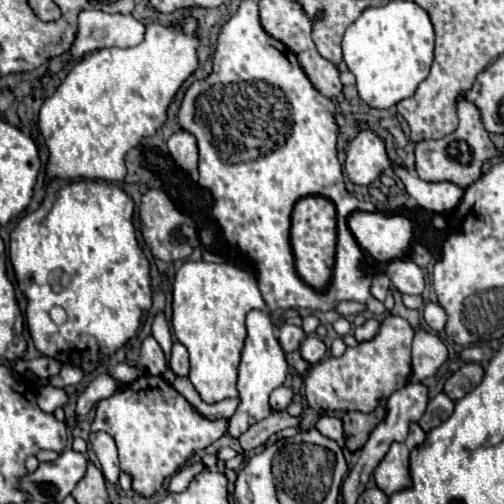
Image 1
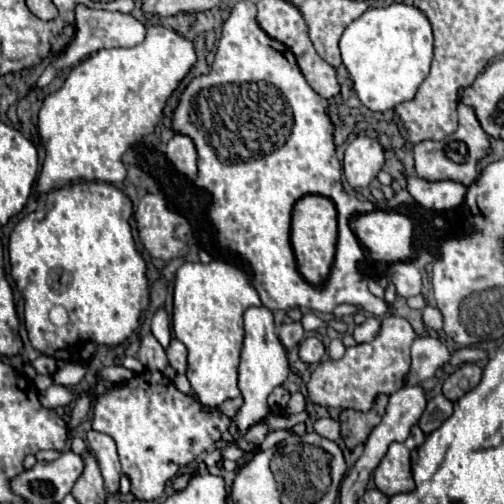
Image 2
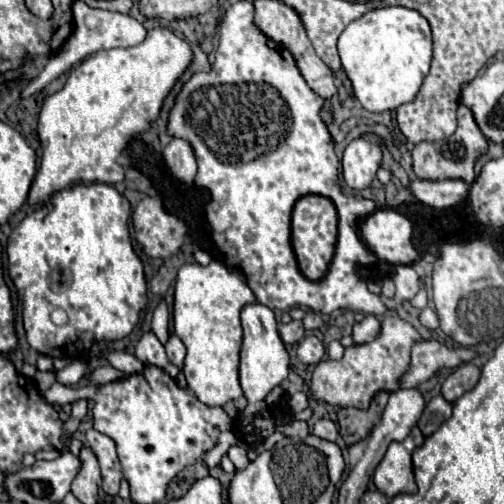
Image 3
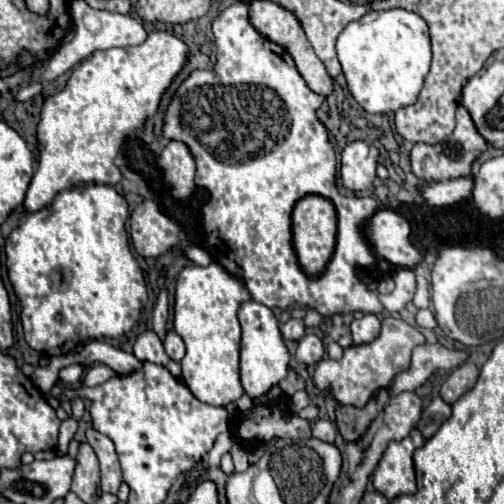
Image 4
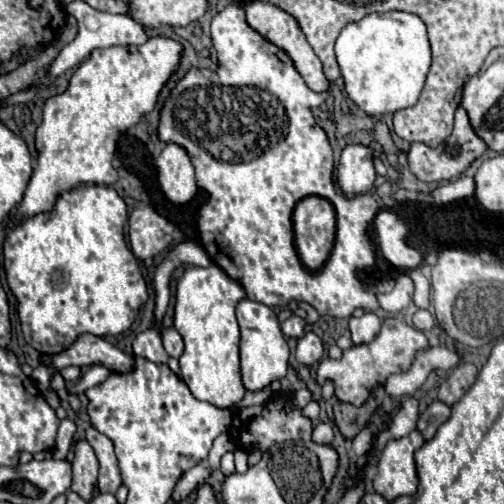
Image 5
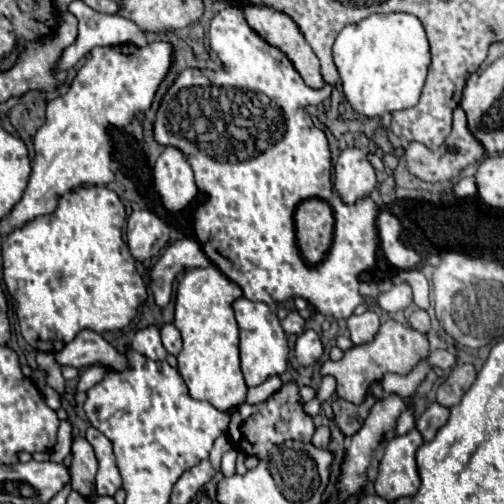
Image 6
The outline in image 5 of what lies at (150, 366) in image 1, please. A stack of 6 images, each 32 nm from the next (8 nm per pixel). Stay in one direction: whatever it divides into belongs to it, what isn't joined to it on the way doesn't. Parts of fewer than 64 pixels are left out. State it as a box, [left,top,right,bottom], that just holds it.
[132,328,168,364]

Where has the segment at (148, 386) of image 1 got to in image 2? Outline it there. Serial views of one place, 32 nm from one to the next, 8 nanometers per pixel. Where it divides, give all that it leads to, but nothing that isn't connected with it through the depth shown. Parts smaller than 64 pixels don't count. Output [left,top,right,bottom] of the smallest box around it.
[92,372,230,500]

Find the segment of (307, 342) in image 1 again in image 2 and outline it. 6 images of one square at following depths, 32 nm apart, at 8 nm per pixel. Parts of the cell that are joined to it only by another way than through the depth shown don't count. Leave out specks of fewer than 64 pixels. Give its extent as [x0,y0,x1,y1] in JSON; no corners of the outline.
[300,336,326,364]

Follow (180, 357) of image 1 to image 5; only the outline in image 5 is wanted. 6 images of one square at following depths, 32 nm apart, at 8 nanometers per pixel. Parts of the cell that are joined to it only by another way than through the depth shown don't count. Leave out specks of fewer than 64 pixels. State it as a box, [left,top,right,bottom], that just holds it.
[162,328,184,358]

